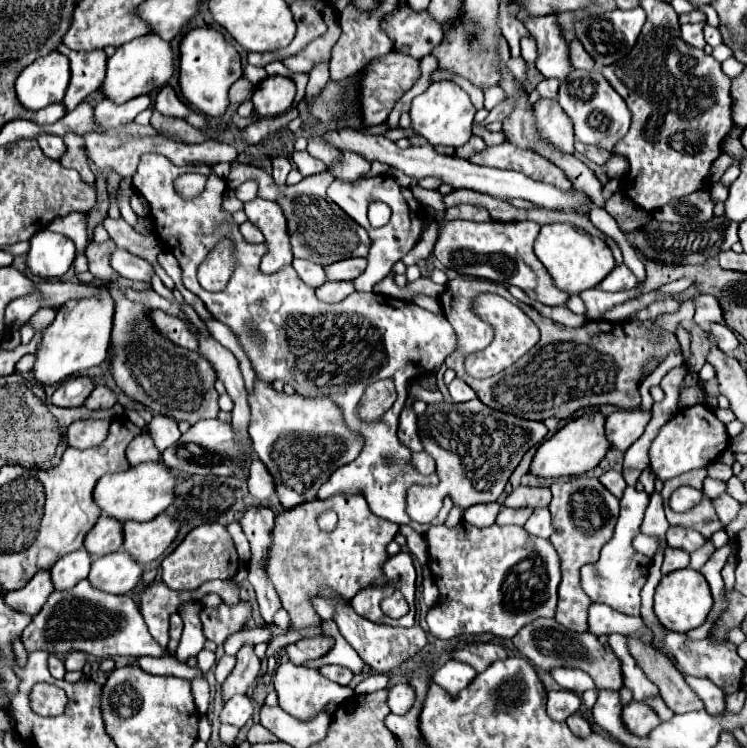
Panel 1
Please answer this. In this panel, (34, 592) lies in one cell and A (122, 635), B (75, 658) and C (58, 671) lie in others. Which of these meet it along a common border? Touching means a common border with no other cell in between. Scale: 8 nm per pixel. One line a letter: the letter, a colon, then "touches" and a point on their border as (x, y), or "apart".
A: touches (44, 604)
B: apart
C: apart

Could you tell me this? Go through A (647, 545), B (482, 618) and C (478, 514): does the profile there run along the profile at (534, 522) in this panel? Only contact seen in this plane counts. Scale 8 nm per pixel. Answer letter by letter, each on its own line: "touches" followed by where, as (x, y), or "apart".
A: apart
B: touches (533, 535)
C: apart

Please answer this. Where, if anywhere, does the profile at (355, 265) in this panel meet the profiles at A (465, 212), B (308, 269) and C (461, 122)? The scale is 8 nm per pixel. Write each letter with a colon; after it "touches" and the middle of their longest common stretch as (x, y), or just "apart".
A: apart
B: touches (324, 273)
C: apart

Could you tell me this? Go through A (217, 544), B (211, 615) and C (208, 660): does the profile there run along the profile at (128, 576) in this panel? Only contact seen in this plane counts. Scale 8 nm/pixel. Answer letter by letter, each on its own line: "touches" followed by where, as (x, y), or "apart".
A: apart
B: apart
C: apart

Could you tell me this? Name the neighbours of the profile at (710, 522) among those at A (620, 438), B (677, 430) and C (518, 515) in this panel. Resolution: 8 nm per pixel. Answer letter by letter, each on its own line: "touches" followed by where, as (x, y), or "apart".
A: apart
B: apart
C: apart

